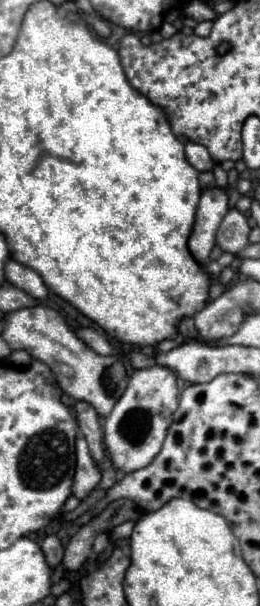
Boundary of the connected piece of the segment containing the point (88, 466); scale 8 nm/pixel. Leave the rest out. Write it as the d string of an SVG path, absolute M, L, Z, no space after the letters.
M78 436L76 438L76 474L74 474L72 494L78 500L82 500L98 486L98 482L100 482L100 468L94 464L84 436Z

